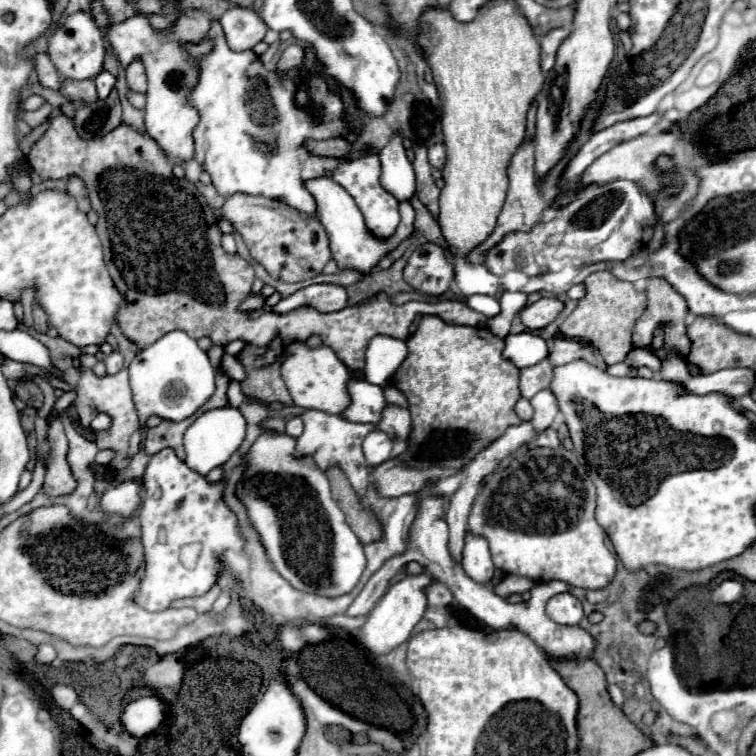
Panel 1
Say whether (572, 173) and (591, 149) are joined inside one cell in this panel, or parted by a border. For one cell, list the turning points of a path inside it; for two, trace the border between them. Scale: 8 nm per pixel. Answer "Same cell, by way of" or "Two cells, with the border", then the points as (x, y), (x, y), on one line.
Same cell, by way of (582, 159)

